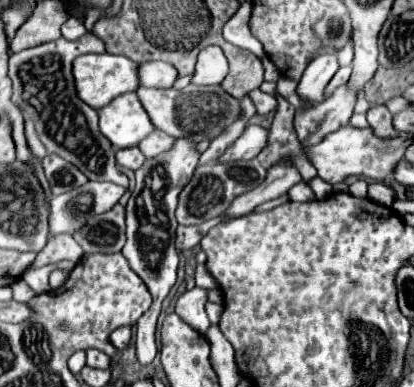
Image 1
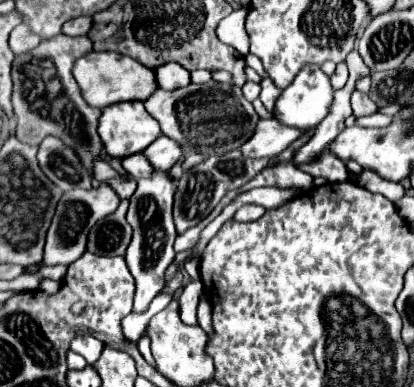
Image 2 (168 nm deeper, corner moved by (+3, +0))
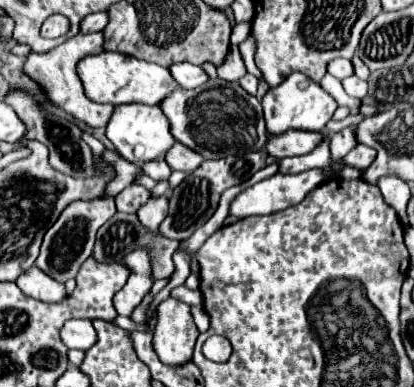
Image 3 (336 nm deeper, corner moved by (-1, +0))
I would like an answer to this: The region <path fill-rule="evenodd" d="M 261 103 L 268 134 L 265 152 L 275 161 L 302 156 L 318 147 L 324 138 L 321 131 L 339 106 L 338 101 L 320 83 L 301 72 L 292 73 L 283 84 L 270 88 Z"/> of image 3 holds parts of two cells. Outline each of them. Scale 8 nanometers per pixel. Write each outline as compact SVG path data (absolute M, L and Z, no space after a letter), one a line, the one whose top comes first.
M301 72L292 73L283 84L270 88L261 103L268 135L281 134L291 129L321 132L339 106L338 101L320 83Z
M291 129L281 134L268 135L265 152L275 161L308 154L323 142L323 134L316 131Z

